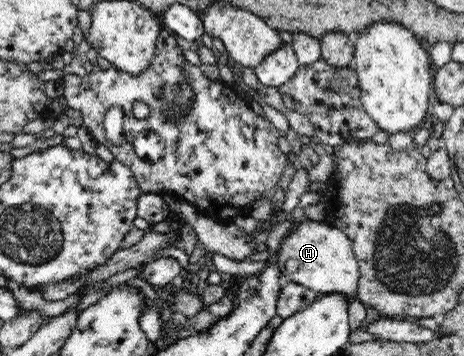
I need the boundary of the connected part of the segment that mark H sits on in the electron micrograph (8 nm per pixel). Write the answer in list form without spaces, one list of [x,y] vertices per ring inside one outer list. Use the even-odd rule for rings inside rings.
[[[304,220],[296,232],[286,235],[280,243],[277,265],[280,274],[318,294],[341,294],[352,299],[360,278],[359,264],[352,243],[339,228],[322,222]]]

